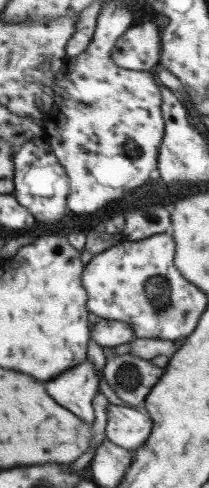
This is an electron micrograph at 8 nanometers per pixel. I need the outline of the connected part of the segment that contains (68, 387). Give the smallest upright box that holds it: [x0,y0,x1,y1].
[45,359,98,424]

